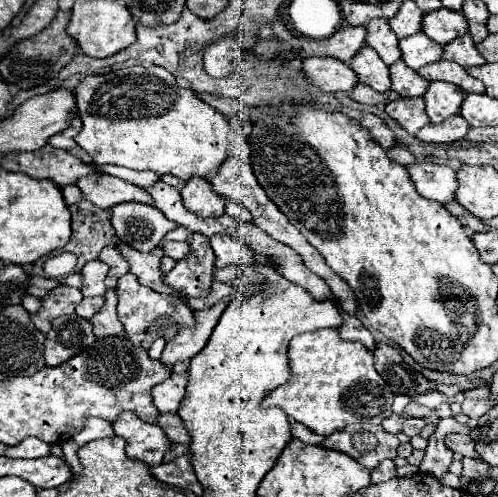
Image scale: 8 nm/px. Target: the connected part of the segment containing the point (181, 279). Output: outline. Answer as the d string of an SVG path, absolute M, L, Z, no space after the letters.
M192 233L190 253L176 263L176 267L164 275L164 283L182 291L188 297L206 297L210 293L214 275L214 253L210 239Z

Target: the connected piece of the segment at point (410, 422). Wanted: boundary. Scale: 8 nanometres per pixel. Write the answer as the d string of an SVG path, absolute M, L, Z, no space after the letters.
M406 419L402 431L404 431L408 437L416 437L416 435L420 435L420 431L422 431L424 427L426 427L426 419Z

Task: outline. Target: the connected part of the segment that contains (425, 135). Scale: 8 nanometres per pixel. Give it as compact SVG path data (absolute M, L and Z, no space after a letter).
M452 115L438 125L422 127L416 133L416 137L426 143L454 143L454 141L460 141L468 133L468 129L470 125L462 115Z

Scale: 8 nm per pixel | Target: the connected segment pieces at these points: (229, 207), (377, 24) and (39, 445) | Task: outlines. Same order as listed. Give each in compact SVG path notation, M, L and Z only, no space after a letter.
M232 201L226 203L226 214L232 215L232 217L236 217L236 219L240 219L242 223L244 223L244 219L252 219L252 215L250 215L248 211L244 211L244 207L240 207L238 203L232 203Z
M372 19L366 25L366 45L376 49L376 53L382 57L386 65L392 65L400 59L400 49L398 49L398 37L394 31L388 27L386 19Z
M28 437L24 439L20 445L14 445L14 447L8 447L6 455L8 457L18 457L18 459L36 459L36 457L44 457L44 455L50 455L50 449L52 445L50 443L44 443L42 439L38 437Z

